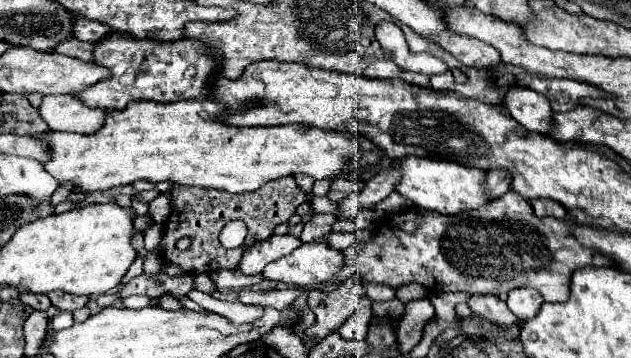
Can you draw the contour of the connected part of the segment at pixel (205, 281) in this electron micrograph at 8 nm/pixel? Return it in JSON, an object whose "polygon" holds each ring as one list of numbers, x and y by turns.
{"polygon":[[193,274,193,284,197,290,207,292,207,294,211,294,215,290,215,284,211,282,211,278,207,274]]}

